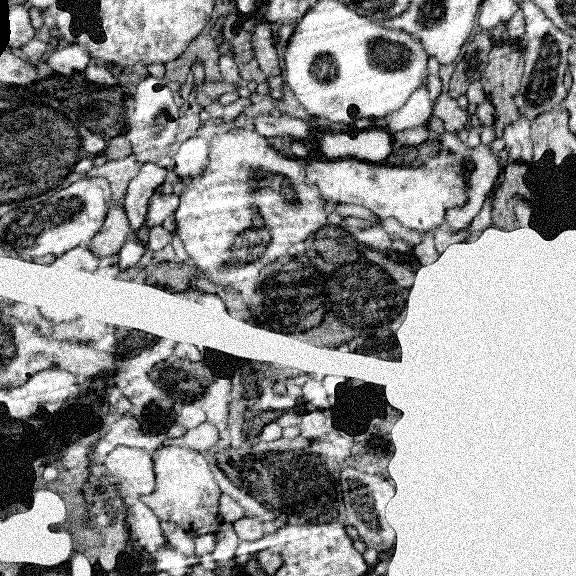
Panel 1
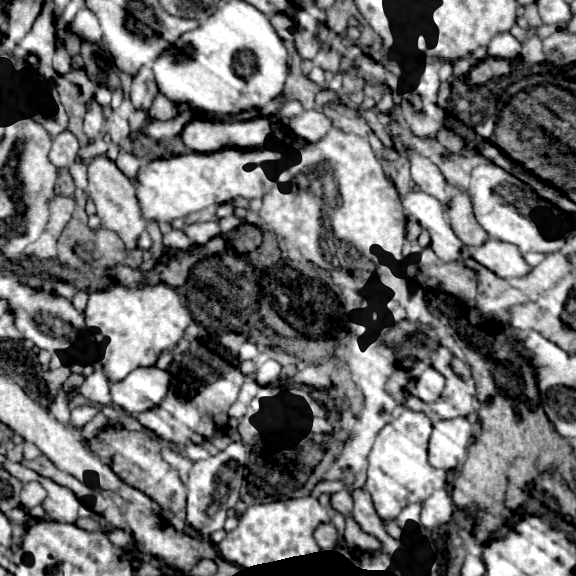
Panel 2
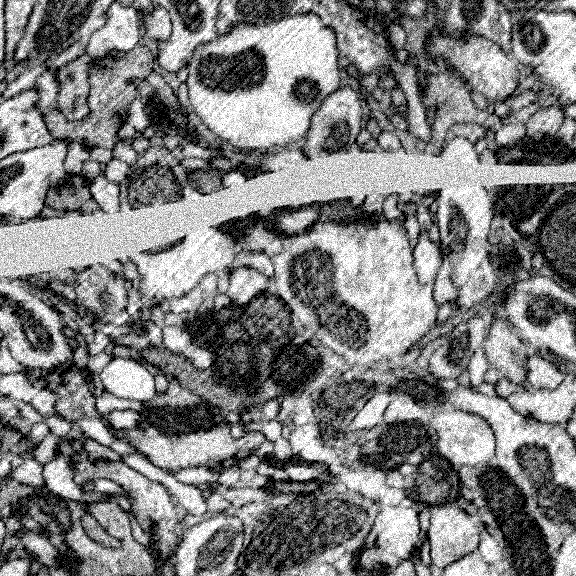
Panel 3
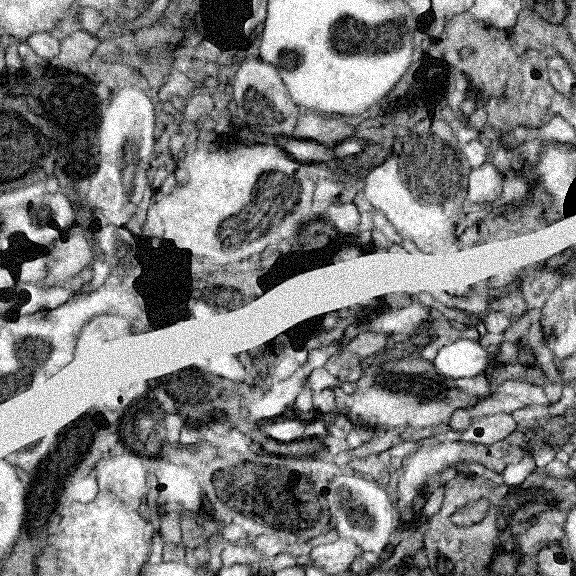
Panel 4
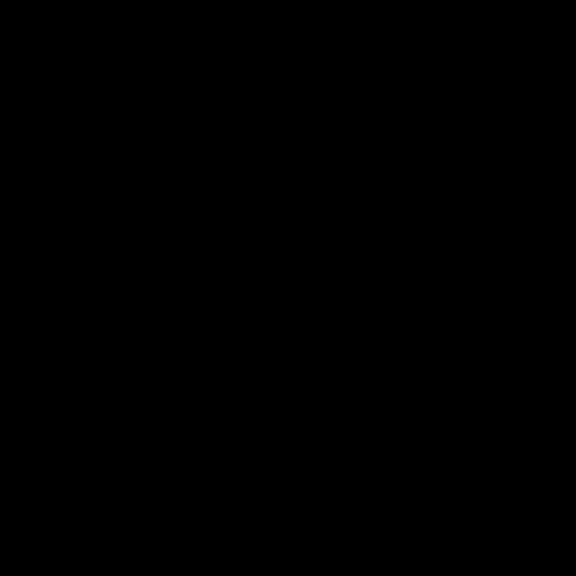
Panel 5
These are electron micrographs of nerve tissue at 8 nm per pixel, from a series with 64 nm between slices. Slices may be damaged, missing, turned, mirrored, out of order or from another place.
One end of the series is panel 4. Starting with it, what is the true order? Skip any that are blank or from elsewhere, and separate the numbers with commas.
4, 3, 1, 2

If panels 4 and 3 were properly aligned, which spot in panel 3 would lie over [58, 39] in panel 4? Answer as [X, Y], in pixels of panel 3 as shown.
[534, 112]

